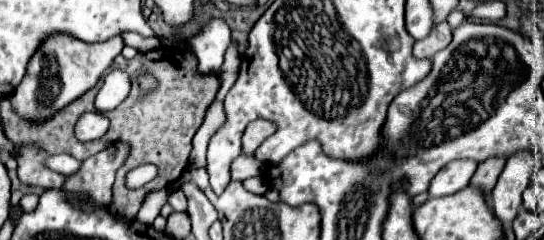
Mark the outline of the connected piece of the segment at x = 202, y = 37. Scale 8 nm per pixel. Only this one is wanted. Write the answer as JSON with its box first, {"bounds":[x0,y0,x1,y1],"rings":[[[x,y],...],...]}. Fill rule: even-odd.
{"bounds":[189,17,232,73],"rings":[[[211,17],[189,39],[189,45],[199,59],[199,69],[205,73],[219,73],[227,47],[231,45],[232,31],[223,17]]]}

